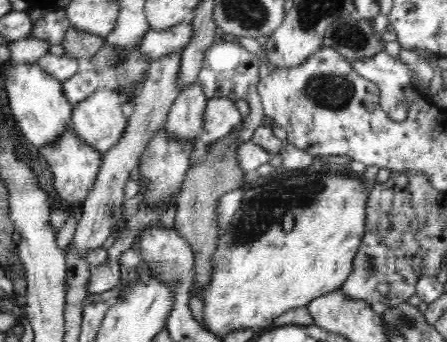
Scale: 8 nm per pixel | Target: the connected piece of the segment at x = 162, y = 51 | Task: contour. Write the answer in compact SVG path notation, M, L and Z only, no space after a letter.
M187 21L170 30L151 29L140 45L140 53L149 62L155 62L167 54L183 52L191 42L191 38L193 38L193 26Z

